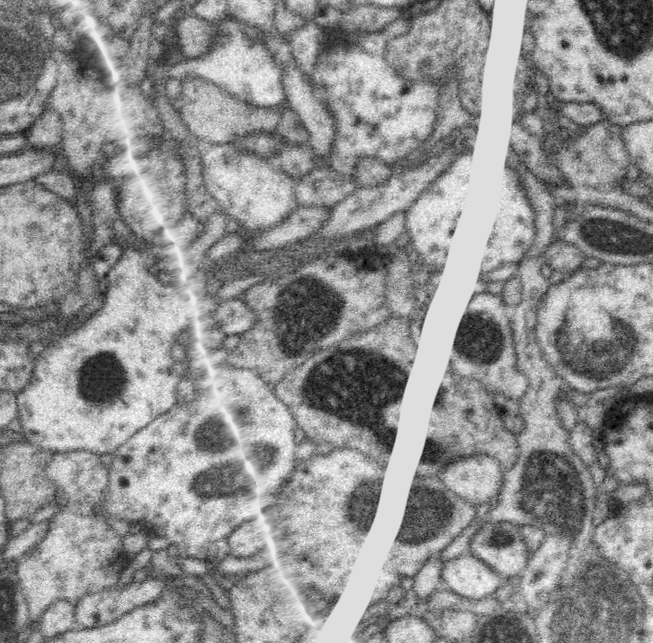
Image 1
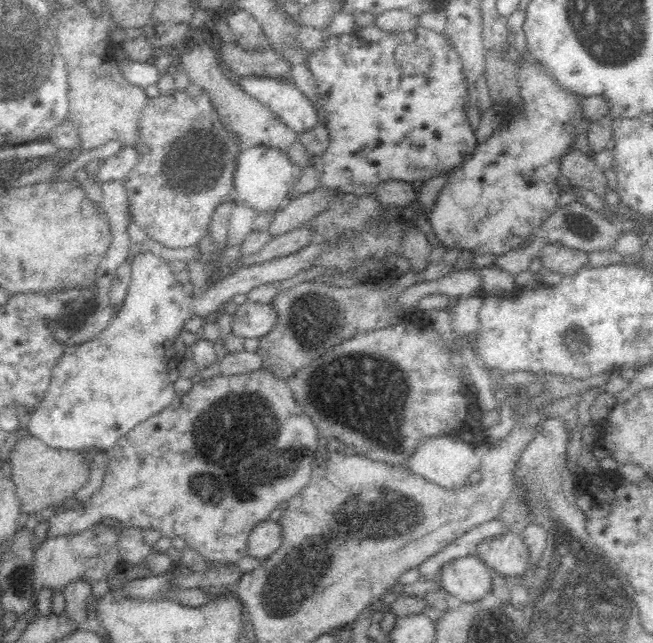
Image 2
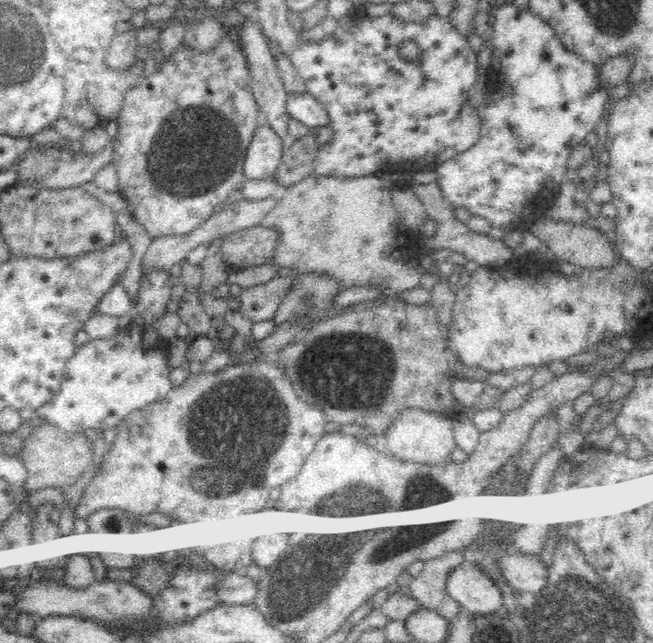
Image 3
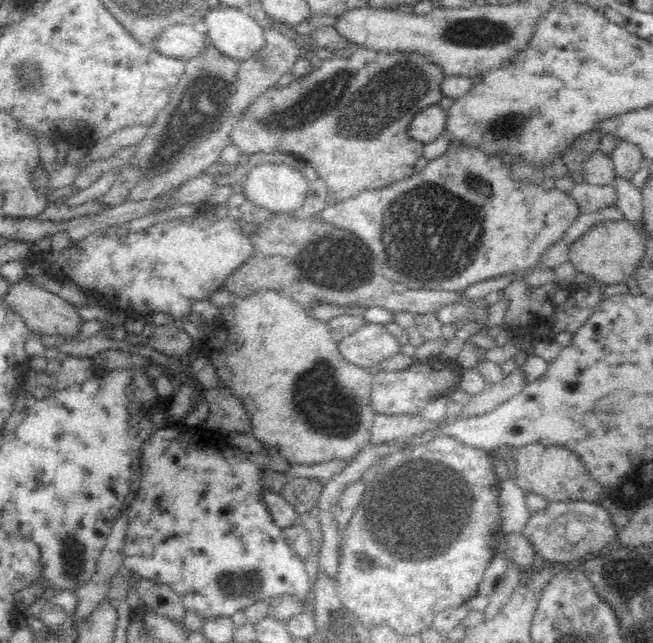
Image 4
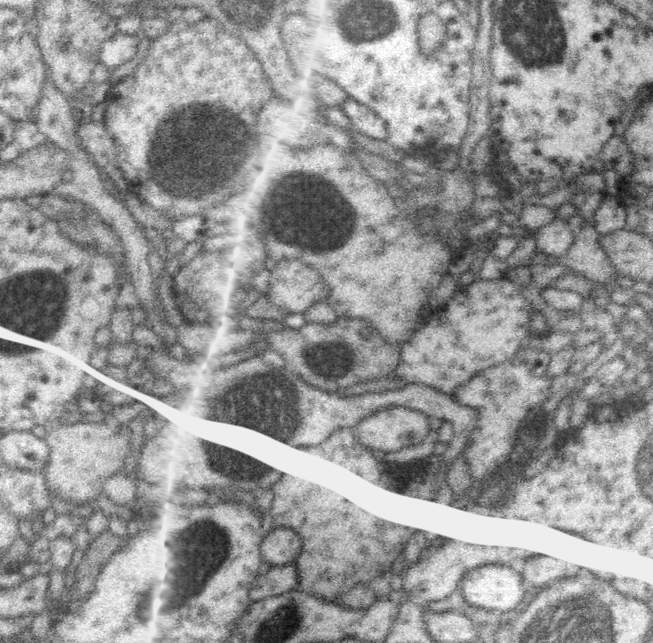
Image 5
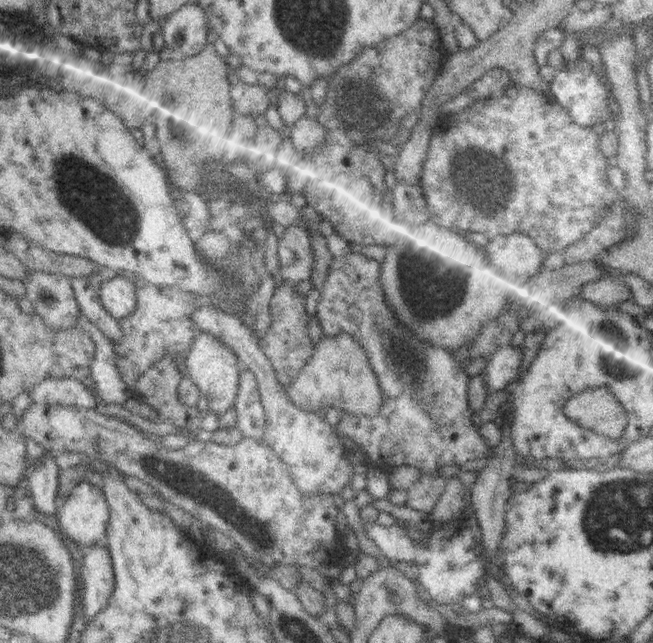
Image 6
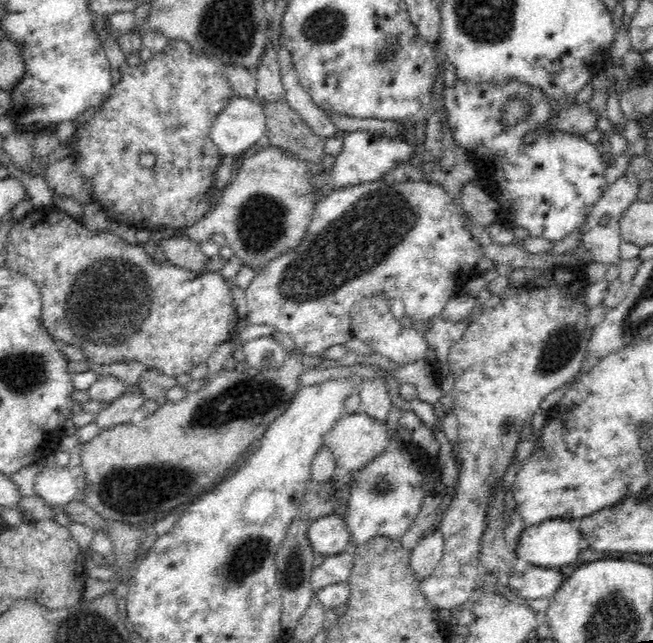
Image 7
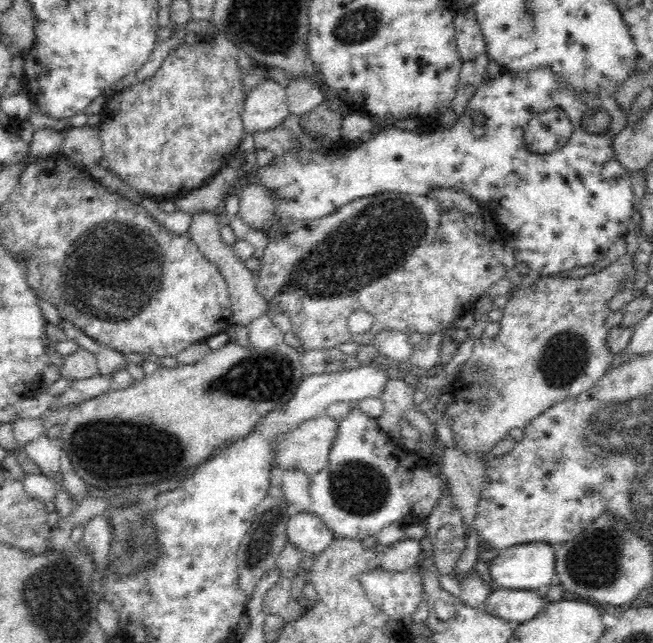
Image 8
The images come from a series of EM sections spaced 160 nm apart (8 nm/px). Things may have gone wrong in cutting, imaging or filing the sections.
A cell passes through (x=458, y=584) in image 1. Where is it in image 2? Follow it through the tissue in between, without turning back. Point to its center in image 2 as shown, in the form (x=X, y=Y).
(x=469, y=580)

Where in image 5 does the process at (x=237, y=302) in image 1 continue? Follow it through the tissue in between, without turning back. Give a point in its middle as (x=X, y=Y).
(x=291, y=286)

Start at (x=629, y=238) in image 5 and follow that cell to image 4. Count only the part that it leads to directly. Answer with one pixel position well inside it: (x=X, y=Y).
(x=43, y=312)

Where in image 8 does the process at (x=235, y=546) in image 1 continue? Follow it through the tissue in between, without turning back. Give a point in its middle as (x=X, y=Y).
(x=306, y=531)

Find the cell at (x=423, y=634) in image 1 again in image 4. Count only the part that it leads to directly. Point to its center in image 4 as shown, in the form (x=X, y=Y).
(x=285, y=6)

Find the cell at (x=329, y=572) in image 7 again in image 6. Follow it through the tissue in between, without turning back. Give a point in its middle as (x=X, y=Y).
(x=107, y=387)

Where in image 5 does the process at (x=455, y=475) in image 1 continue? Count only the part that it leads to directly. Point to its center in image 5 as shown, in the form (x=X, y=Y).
(x=397, y=428)

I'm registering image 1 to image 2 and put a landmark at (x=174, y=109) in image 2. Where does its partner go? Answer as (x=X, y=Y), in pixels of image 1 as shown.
(x=156, y=100)

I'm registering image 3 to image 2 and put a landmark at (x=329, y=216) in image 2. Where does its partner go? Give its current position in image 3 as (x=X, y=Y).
(x=327, y=199)

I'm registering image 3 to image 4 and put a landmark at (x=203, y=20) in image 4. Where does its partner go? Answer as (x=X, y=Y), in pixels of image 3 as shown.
(x=518, y=602)

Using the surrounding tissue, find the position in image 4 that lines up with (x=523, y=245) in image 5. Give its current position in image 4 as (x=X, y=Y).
(x=127, y=334)

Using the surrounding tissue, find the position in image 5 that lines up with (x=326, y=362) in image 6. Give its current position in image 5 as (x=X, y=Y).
(x=369, y=313)

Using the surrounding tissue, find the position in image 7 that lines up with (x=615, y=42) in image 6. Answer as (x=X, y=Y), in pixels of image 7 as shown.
(x=21, y=58)

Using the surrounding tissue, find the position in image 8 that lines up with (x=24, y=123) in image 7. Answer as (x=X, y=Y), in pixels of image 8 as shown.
(x=54, y=83)

